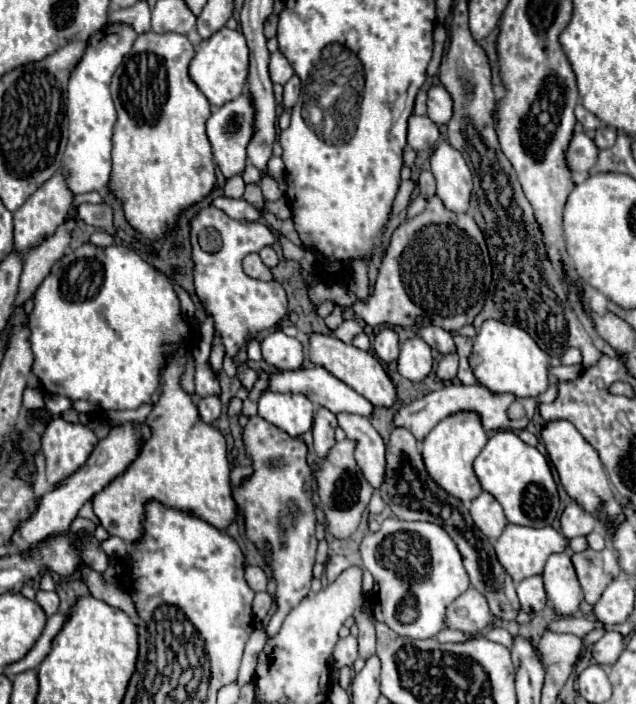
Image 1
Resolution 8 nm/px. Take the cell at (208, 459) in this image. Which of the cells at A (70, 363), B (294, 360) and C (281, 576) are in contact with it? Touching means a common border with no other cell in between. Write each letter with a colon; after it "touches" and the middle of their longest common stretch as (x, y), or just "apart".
A: touches (165, 358)
B: apart
C: touches (235, 502)

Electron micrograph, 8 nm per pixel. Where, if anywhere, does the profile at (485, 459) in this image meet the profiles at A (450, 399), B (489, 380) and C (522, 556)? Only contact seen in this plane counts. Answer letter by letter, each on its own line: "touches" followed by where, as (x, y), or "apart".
A: touches (503, 429)
B: apart
C: touches (529, 526)

